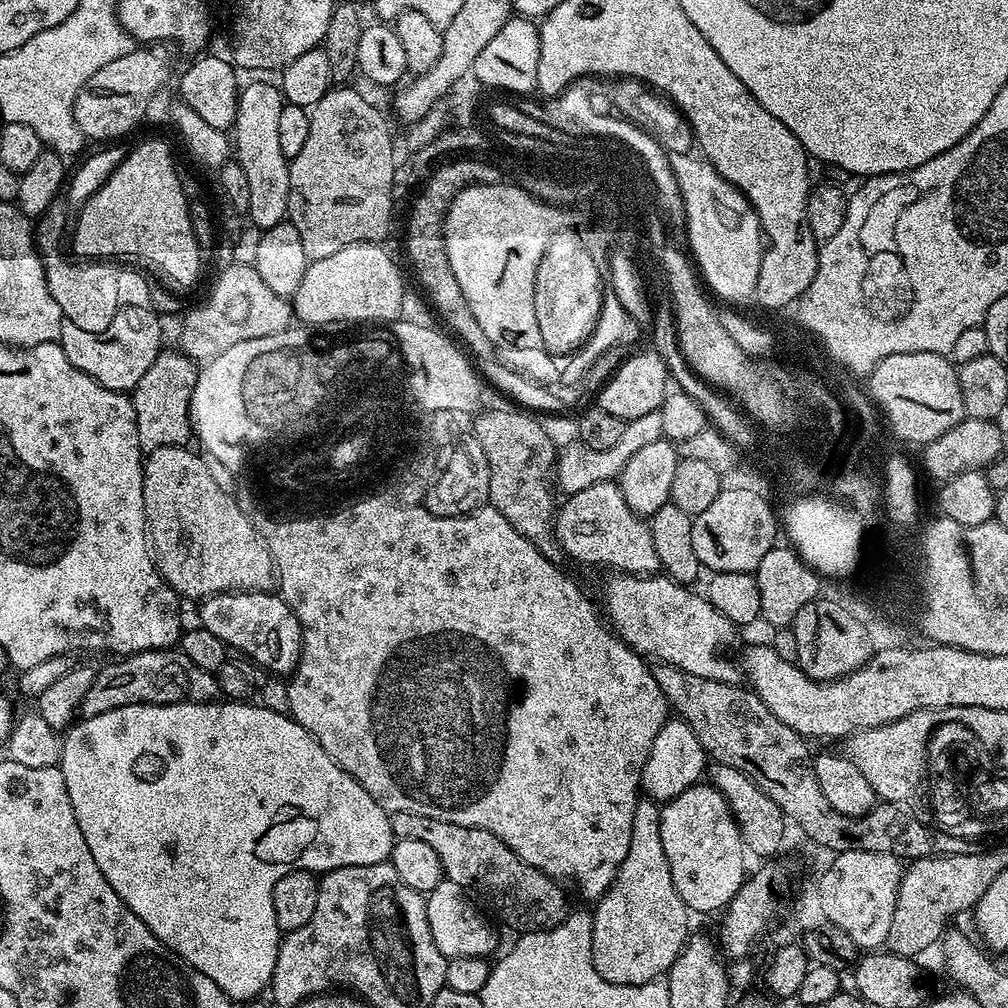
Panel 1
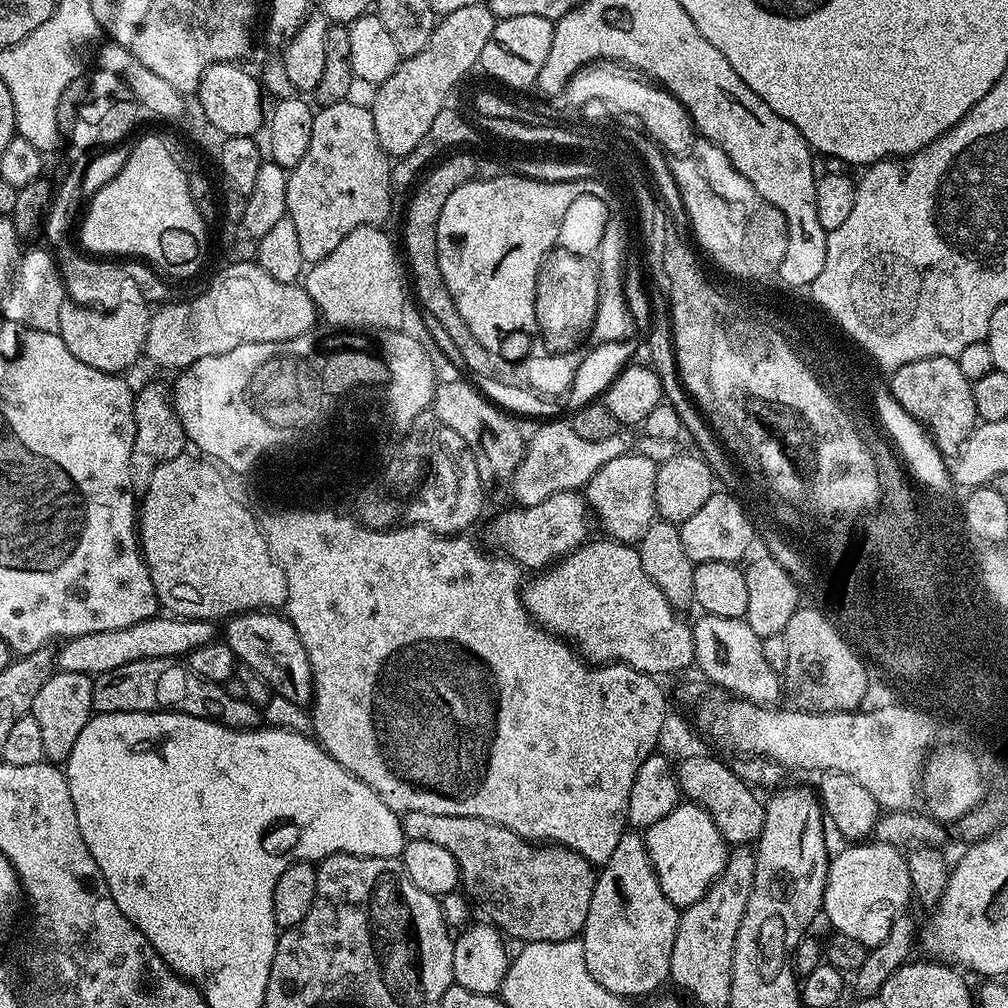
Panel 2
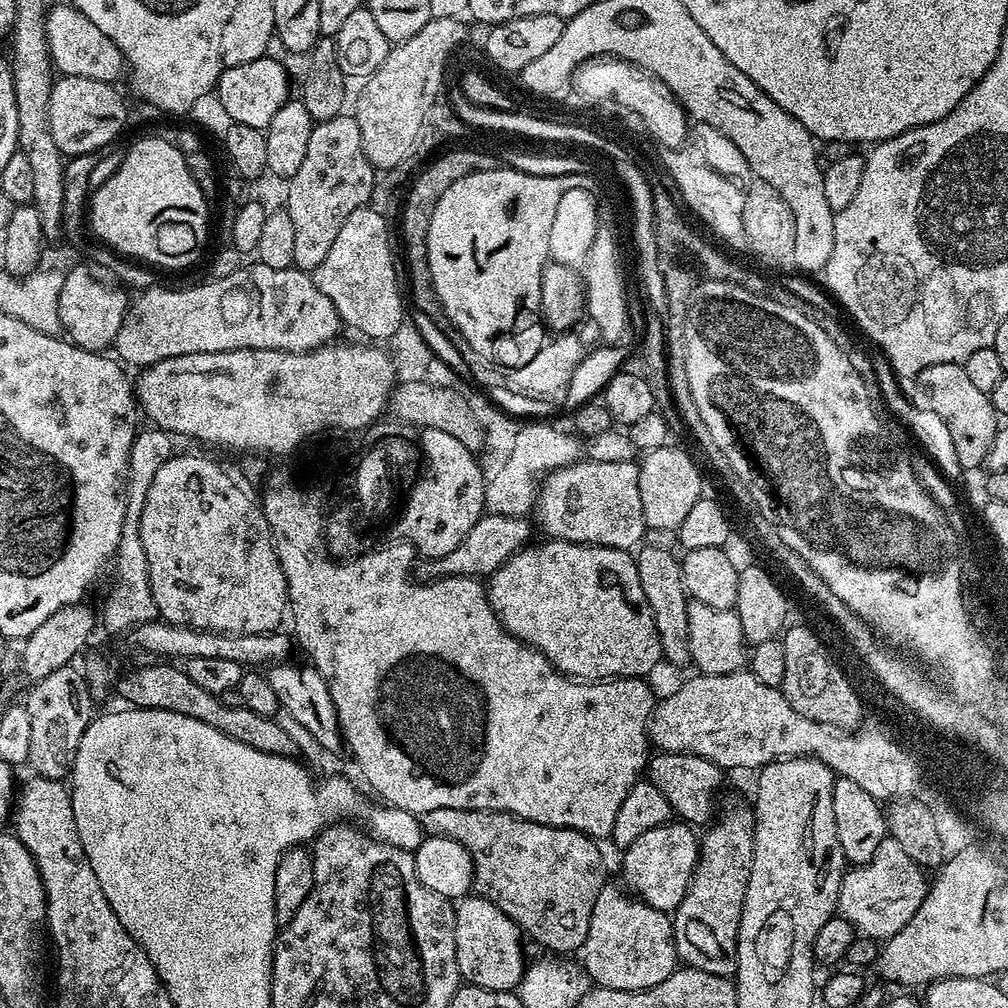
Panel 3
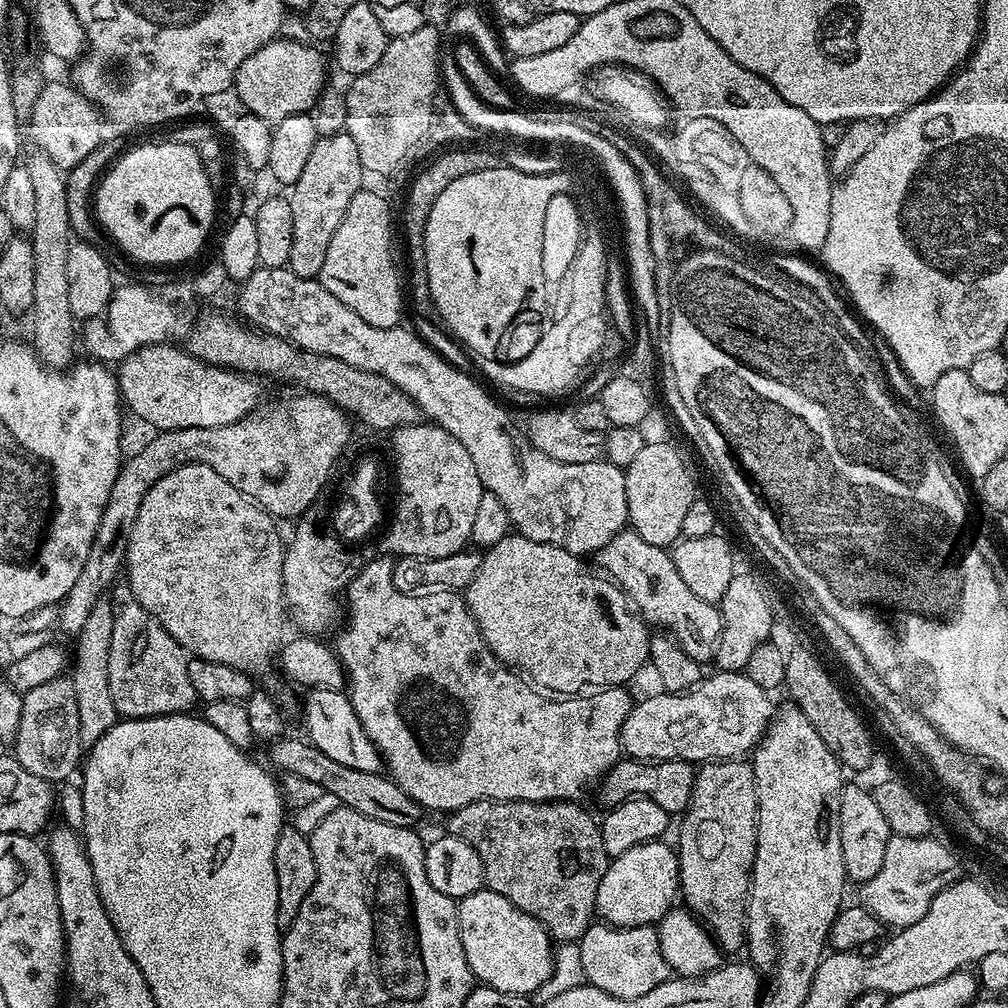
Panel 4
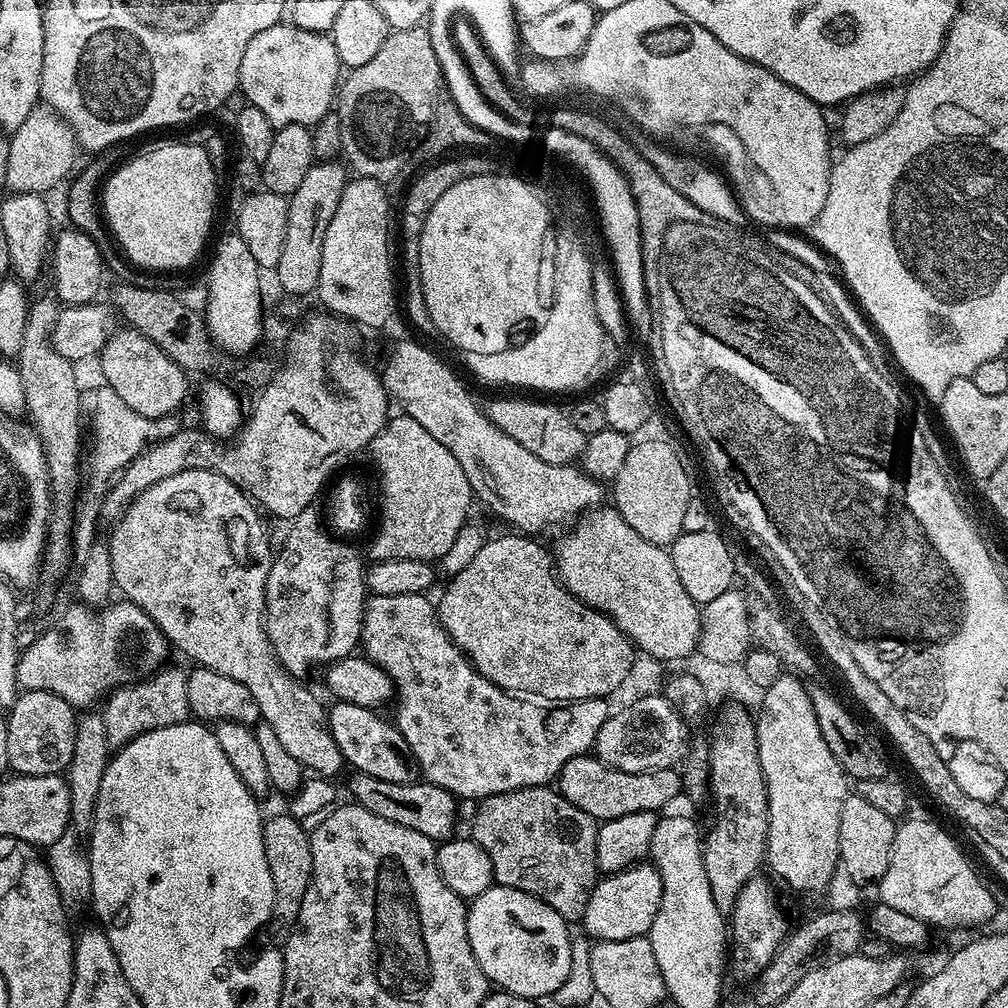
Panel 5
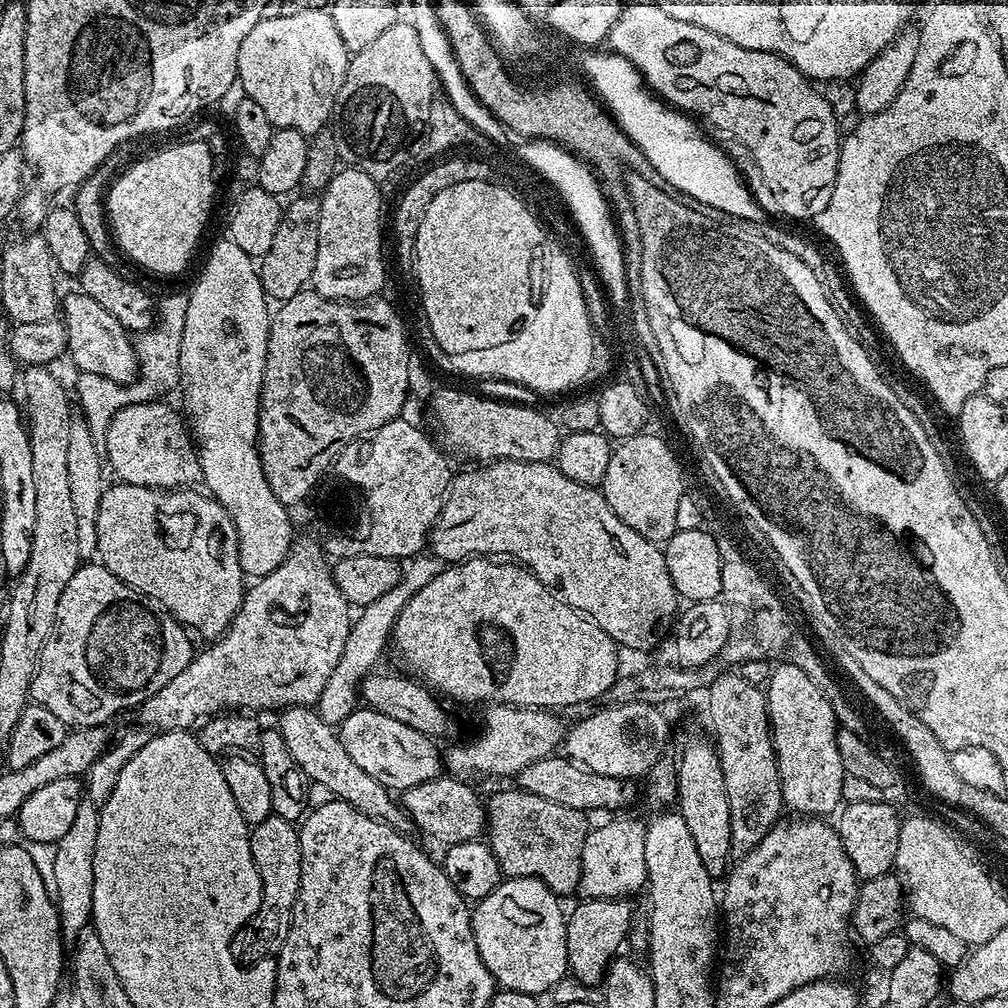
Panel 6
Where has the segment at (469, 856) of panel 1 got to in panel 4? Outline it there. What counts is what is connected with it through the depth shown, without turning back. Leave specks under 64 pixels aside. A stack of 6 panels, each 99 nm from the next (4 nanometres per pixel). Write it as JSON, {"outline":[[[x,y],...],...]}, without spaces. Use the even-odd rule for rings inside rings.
{"outline":[[[479,800],[462,806],[447,817],[447,831],[470,842],[482,858],[484,888],[502,894],[518,910],[530,914],[547,930],[553,941],[579,941],[580,935],[590,927],[596,916],[598,882],[608,869],[609,855],[602,846],[602,834],[597,817],[592,817],[576,802],[522,802],[521,800]]]}

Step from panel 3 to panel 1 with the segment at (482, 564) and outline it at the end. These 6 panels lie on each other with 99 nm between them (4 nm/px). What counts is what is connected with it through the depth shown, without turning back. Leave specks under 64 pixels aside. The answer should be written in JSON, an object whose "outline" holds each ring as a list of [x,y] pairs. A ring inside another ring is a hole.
{"outline":[[[603,480],[598,482],[594,486],[586,486],[586,490],[578,490],[577,492],[571,493],[567,497],[568,500],[559,505],[558,515],[556,517],[556,523],[554,525],[554,535],[557,540],[560,541],[560,546],[565,557],[570,556],[574,560],[581,560],[584,564],[601,564],[604,568],[612,568],[608,570],[615,570],[620,574],[631,574],[634,576],[646,576],[649,574],[656,574],[661,571],[660,559],[658,558],[658,550],[654,550],[654,538],[652,537],[652,526],[651,523],[645,517],[640,516],[634,510],[630,510],[630,506],[626,506],[626,498],[622,494],[619,483]]]}

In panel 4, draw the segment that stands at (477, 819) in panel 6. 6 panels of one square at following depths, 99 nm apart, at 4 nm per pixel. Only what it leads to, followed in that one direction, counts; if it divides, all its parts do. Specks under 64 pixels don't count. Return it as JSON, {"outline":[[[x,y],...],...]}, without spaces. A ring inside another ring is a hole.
{"outline":[[[291,734],[271,741],[267,748],[273,769],[281,768],[281,773],[297,775],[298,778],[306,778],[307,781],[322,786],[324,793],[336,799],[337,805],[358,810],[358,814],[366,818],[374,818],[378,822],[390,822],[390,826],[416,828],[421,823],[420,805],[415,804],[410,794],[406,794],[406,790],[402,790],[393,782],[392,777],[383,771],[350,770],[350,766],[342,766],[342,762],[334,762],[334,758],[326,758],[326,754],[322,754],[322,750],[315,748],[307,739],[299,740]]]}

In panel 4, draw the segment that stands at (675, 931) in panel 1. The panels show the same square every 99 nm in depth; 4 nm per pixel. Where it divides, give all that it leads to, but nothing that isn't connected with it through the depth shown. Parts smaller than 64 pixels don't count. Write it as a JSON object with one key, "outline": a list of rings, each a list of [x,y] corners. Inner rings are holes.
{"outline":[[[593,922],[578,941],[583,979],[606,990],[614,998],[642,998],[654,986],[670,979],[670,969],[659,945],[659,934],[651,924],[633,928],[613,928],[603,922]]]}

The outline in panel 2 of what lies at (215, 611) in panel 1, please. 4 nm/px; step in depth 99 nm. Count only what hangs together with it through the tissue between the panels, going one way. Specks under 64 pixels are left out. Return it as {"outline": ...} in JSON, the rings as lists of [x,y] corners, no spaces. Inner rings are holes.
{"outline":[[[276,610],[242,612],[238,616],[231,617],[224,626],[222,639],[230,646],[230,650],[234,650],[239,663],[250,666],[254,674],[262,674],[262,678],[266,678],[266,682],[277,697],[281,696],[292,704],[311,705],[312,671],[306,646],[302,646],[302,638],[298,638],[287,615]]]}

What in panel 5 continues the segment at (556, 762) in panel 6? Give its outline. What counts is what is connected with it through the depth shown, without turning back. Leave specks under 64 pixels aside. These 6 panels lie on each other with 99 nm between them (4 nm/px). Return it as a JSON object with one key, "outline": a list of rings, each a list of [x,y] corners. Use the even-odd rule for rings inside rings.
{"outline":[[[585,754],[570,758],[566,766],[562,766],[558,777],[558,791],[566,798],[566,802],[574,802],[578,810],[586,810],[597,822],[623,818],[626,814],[638,814],[639,812],[659,813],[679,792],[682,792],[680,774],[676,768],[659,768],[653,772],[627,772],[612,768],[608,764],[596,759],[595,755]]]}

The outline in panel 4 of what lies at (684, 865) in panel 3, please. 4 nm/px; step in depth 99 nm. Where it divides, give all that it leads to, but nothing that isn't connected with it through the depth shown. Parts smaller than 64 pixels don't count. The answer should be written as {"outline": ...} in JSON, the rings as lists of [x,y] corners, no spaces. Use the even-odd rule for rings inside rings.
{"outline":[[[663,839],[630,846],[626,854],[609,859],[606,874],[598,882],[596,916],[613,928],[656,926],[678,900],[680,891],[680,858],[675,847]]]}

